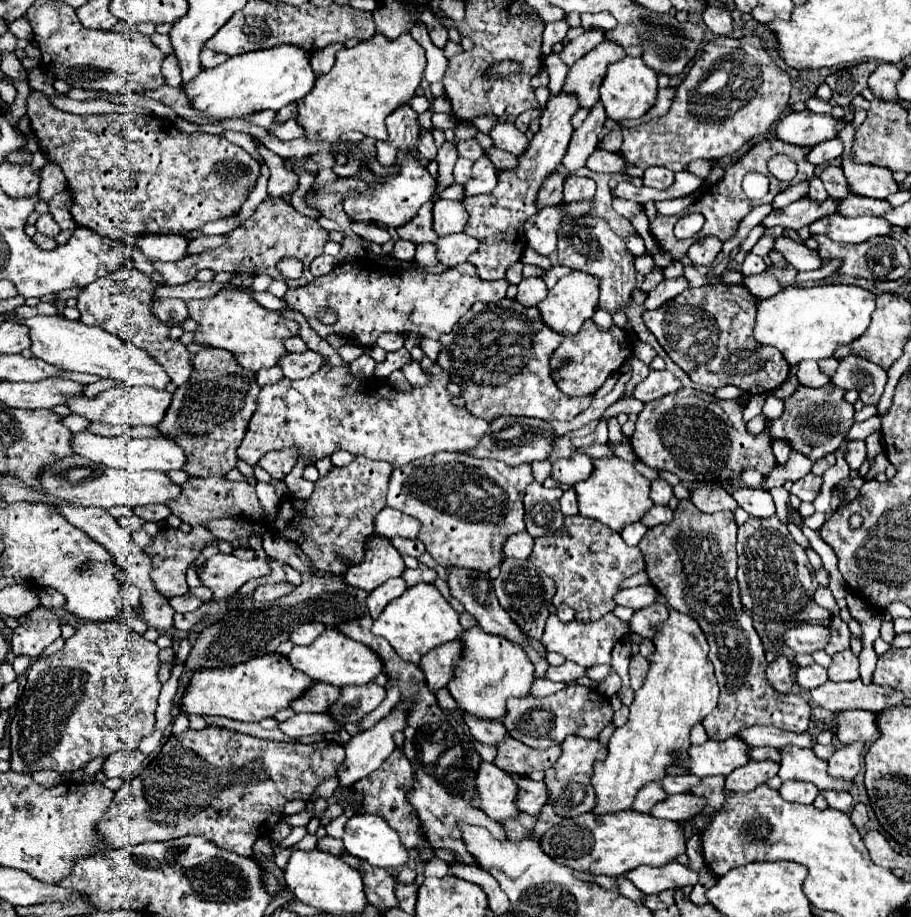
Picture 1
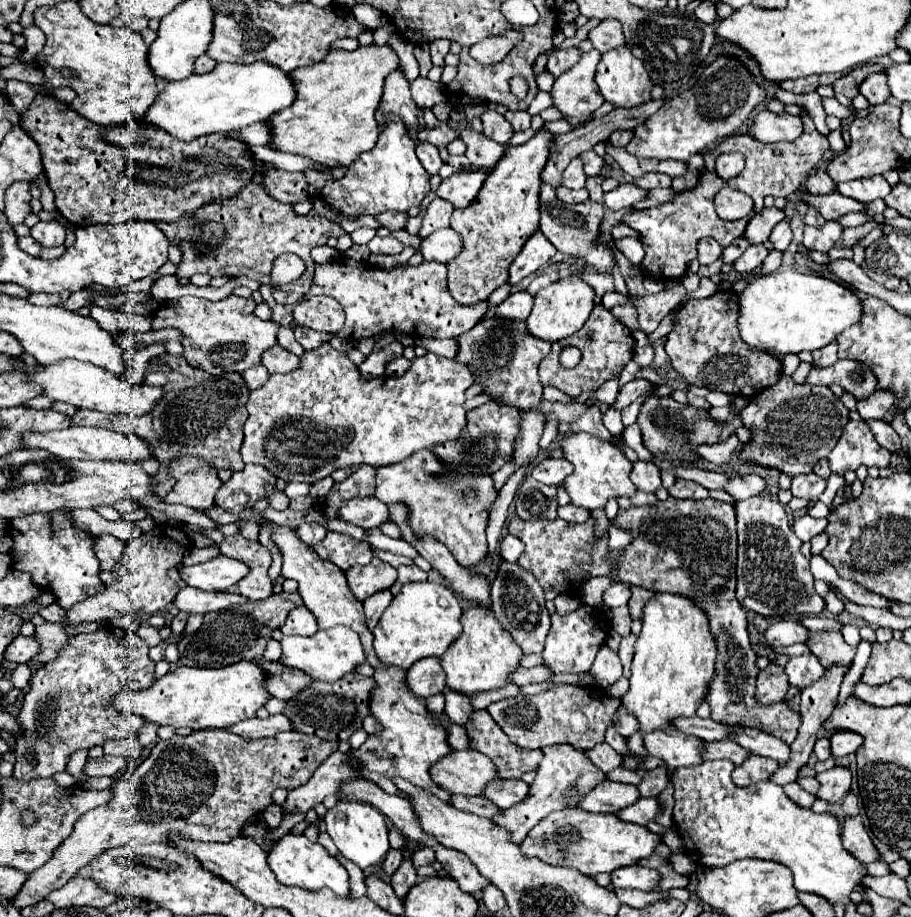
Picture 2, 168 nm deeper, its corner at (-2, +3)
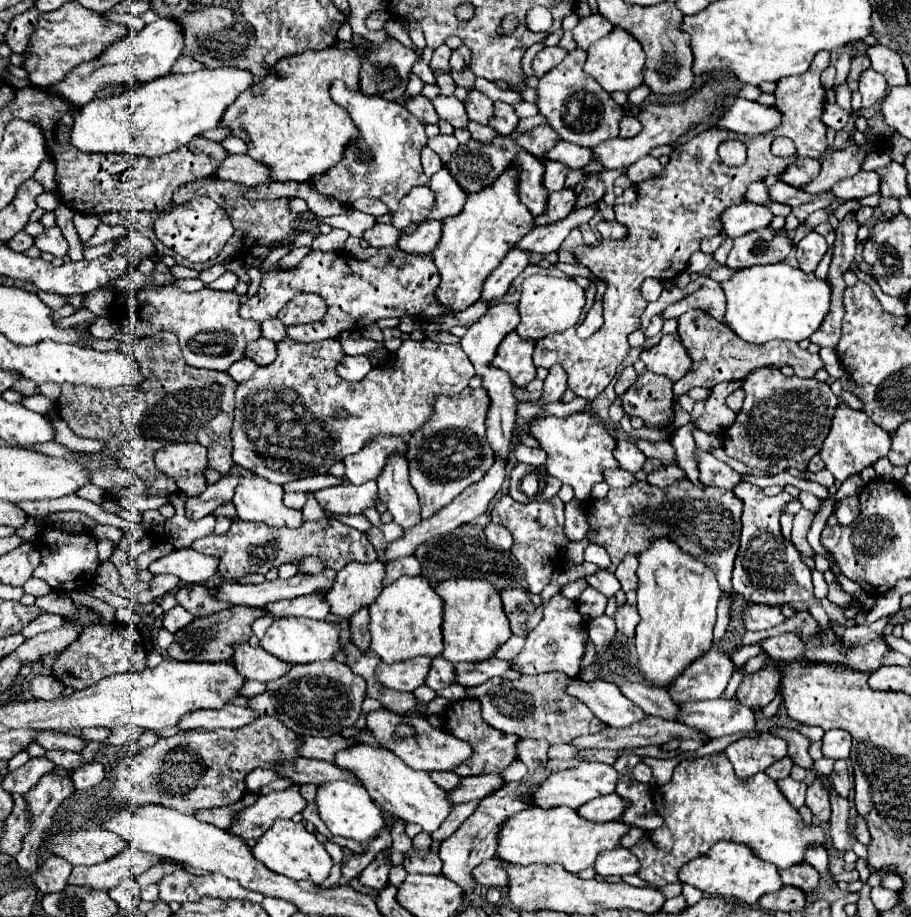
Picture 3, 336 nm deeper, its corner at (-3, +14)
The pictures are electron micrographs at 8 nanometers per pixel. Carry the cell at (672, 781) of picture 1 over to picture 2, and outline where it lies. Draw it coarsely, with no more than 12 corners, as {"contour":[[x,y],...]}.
{"contour":[[665,768],[649,770],[637,784],[639,794],[659,796],[667,786]]}

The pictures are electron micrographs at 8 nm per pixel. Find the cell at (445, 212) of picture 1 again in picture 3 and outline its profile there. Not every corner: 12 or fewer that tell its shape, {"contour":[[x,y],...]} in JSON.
{"contour":[[412,189],[400,201],[392,225],[420,225],[432,213],[434,191]]}

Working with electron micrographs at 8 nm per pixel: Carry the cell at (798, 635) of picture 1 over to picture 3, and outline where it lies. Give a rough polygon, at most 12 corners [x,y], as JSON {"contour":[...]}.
{"contour":[[748,605],[744,627],[748,631],[770,629],[784,623],[780,607]]}

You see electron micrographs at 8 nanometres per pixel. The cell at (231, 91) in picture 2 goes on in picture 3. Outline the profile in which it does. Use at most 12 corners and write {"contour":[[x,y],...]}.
{"contour":[[238,67],[170,73],[74,117],[84,153],[158,157],[220,125]]}

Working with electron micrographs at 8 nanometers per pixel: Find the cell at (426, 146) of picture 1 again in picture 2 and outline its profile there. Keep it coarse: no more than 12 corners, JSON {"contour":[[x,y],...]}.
{"contour":[[417,144],[417,158],[431,176],[443,160],[433,144]]}

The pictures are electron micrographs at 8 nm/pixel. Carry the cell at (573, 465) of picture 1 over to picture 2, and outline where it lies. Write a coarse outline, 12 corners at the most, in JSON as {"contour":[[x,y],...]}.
{"contour":[[543,458],[533,468],[533,478],[559,486],[573,466],[565,460]]}

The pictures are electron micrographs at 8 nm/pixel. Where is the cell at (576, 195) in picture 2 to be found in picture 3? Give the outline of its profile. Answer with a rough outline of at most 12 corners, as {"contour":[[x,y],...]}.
{"contour":[[564,187],[550,193],[544,225],[564,219],[576,203],[576,189]]}

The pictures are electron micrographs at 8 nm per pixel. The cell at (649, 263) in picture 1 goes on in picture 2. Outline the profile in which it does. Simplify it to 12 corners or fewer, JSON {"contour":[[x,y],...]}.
{"contour":[[639,238],[615,240],[617,250],[629,262],[639,264],[645,256]]}

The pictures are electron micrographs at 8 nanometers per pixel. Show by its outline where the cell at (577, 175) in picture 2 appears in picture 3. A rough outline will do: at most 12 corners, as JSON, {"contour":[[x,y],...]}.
{"contour":[[558,161],[546,163],[544,185],[548,191],[564,187],[570,169]]}

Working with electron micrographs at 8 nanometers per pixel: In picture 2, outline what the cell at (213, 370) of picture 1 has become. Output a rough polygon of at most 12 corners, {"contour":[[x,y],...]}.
{"contour":[[167,352],[165,396],[130,417],[79,408],[71,426],[141,436],[165,498],[175,456],[237,472],[249,390]]}

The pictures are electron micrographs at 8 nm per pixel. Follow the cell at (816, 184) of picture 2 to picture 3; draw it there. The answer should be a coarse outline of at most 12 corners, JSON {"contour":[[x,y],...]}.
{"contour":[[802,159],[786,169],[782,181],[806,187],[820,173],[820,161]]}

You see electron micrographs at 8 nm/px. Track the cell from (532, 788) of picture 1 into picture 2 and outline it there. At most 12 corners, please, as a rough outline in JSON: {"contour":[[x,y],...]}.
{"contour":[[493,780],[483,796],[505,810],[527,796],[523,780]]}

